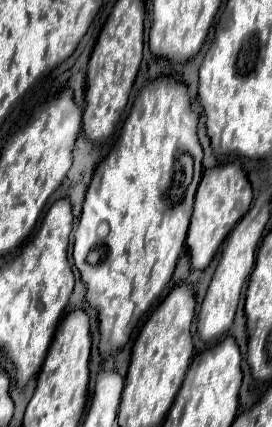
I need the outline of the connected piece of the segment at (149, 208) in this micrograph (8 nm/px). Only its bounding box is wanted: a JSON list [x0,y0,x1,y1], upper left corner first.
[74,78,202,358]

